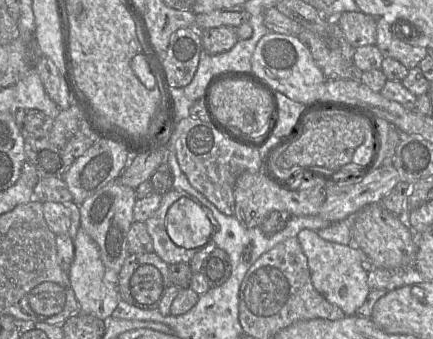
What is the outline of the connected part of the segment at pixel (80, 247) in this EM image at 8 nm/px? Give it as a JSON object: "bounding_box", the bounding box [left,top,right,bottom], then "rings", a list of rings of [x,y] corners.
{"bounding_box":[68,228,120,321],"rings":[[[83,228],[78,229],[73,243],[74,259],[68,270],[68,275],[79,303],[79,310],[107,321],[120,300],[117,283],[110,282],[106,279],[106,269],[100,259],[98,245]]]}

